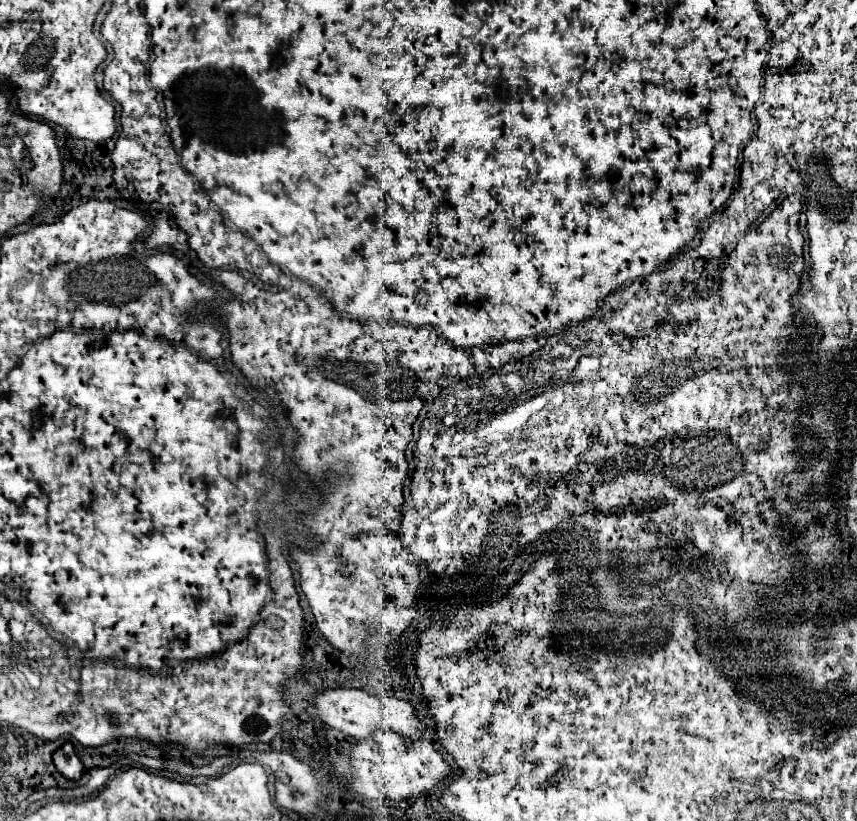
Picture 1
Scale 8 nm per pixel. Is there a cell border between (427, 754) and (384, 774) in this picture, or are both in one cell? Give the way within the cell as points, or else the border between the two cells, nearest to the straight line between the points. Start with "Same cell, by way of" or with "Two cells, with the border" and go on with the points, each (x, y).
Same cell, by way of (398, 764)

